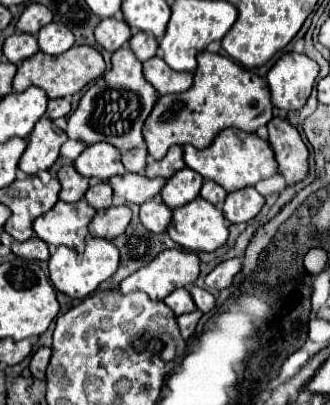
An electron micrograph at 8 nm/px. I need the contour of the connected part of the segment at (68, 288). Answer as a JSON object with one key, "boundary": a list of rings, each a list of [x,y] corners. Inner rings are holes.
{"boundary":[[[88,237],[86,249],[82,253],[74,251],[70,247],[58,247],[58,251],[48,261],[50,263],[50,281],[64,295],[70,295],[74,299],[84,299],[90,293],[94,293],[102,281],[110,279],[116,273],[118,261],[120,261],[120,251],[116,249],[116,245],[112,241]]]}

